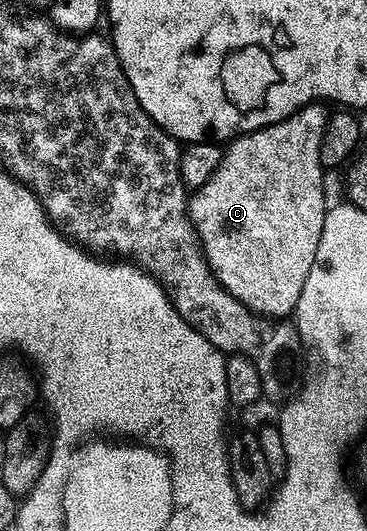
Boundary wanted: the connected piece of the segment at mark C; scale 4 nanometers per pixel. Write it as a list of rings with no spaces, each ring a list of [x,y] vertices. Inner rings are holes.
[[[321,102],[307,103],[284,121],[276,121],[272,125],[256,129],[248,135],[239,135],[229,140],[222,156],[220,169],[189,196],[190,219],[194,222],[198,239],[202,242],[202,250],[206,253],[206,260],[210,263],[210,268],[214,270],[214,276],[221,281],[223,289],[229,295],[236,297],[236,301],[243,303],[247,309],[259,317],[282,321],[293,316],[296,301],[300,301],[300,289],[304,289],[304,277],[308,277],[308,269],[312,269],[312,261],[316,261],[316,249],[320,245],[320,233],[324,233],[324,217],[328,210],[326,191],[322,188],[324,168],[320,161],[320,137],[324,133],[324,125],[328,118],[328,111],[325,109],[327,110]]]

